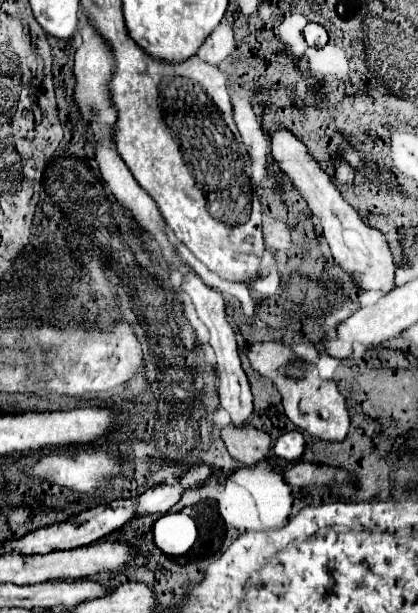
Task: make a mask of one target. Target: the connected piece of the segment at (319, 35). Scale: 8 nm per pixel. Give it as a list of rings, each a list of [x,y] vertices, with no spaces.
[[[308,23],[308,25],[304,27],[304,39],[306,39],[306,43],[308,43],[310,47],[320,49],[320,47],[326,45],[328,33],[326,33],[326,29],[324,29],[322,25],[318,25],[318,23]]]

